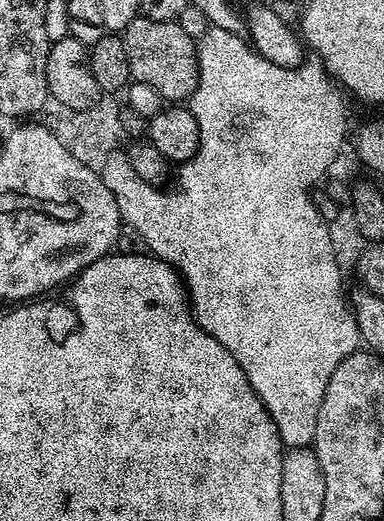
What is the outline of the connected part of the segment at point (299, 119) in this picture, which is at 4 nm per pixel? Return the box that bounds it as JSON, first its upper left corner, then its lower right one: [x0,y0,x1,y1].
[101,27,362,448]

